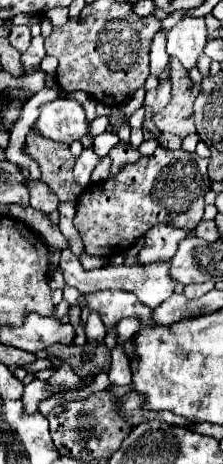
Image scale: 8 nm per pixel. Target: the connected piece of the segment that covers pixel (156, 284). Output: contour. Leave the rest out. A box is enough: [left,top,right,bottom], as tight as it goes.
[59,249,177,309]

